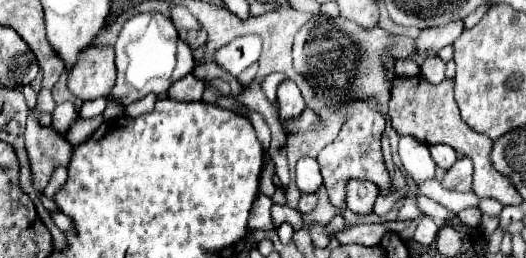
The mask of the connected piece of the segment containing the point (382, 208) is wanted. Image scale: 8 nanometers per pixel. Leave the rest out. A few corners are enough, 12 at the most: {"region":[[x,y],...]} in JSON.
{"region":[[409,186],[387,196],[379,196],[373,211],[384,215],[394,203],[409,193]]}

